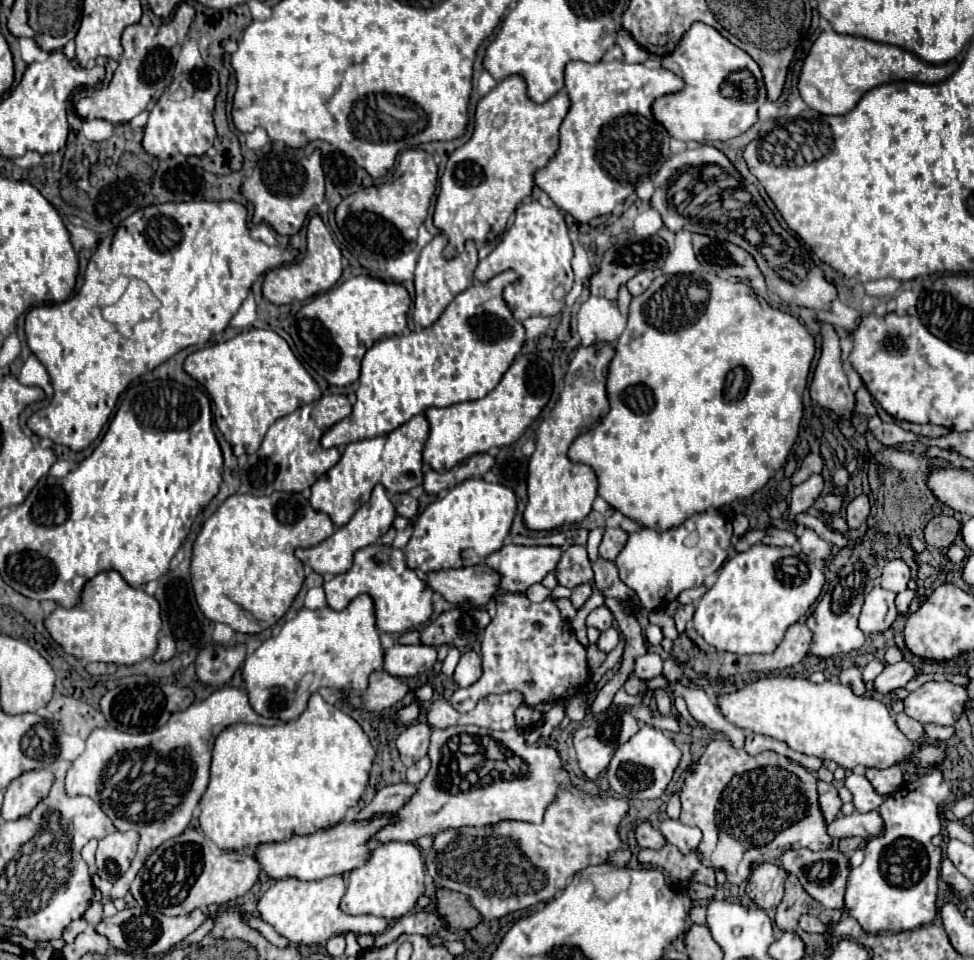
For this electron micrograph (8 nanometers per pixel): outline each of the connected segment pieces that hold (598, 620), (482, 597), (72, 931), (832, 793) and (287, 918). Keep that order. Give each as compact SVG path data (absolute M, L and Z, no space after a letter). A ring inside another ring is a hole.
M600 606L600 608L592 610L592 612L588 614L588 618L586 618L586 624L588 624L588 626L594 626L594 628L598 628L598 630L610 628L612 622L614 622L614 616L612 616L612 612L610 612L606 606Z
M480 562L470 568L460 570L440 570L428 574L428 584L432 590L440 592L452 604L470 604L470 606L486 606L492 596L500 590L496 588L496 572L488 568L488 564Z
M84 918L74 920L70 925L64 930L62 939L68 944L74 942L76 936L82 933L89 924Z
M820 780L818 782L818 794L820 794L820 808L824 812L824 818L826 818L826 822L832 822L842 808L842 800L838 796L838 790L832 784Z
M326 876L322 880L304 882L296 878L282 878L272 884L258 902L260 918L274 926L274 930L290 940L290 944L324 944L338 934L382 934L388 928L388 920L378 916L348 916L340 910L340 900L346 892L346 880L342 876Z

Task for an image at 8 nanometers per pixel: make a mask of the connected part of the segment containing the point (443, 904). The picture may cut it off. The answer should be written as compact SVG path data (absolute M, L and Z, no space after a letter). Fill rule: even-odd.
M446 888L436 890L438 912L452 930L470 930L480 922L480 912L470 904L468 896L462 892L452 892Z

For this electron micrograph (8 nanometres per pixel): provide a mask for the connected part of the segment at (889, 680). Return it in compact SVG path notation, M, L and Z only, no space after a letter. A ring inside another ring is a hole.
M900 660L898 664L888 664L888 666L880 672L880 676L874 680L874 686L876 686L876 692L888 694L888 692L894 690L894 688L906 686L914 676L916 676L916 666L914 666L914 662Z

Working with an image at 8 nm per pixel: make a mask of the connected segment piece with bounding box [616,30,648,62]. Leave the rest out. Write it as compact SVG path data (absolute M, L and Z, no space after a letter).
M620 30L620 32L618 32L616 44L622 46L622 50L624 50L624 60L626 60L626 62L644 62L644 60L648 58L648 52L646 52L642 46L638 46L638 44L634 42L634 38L632 38L626 30Z

